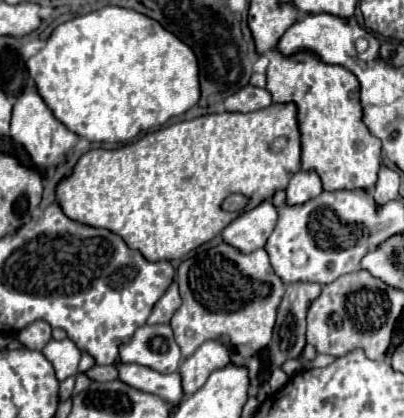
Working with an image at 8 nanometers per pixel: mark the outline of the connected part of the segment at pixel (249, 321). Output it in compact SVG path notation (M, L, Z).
M220 243L194 255L198 257L184 259L178 267L176 275L182 305L170 321L182 357L188 359L204 341L210 339L224 345L248 345L254 351L262 351L272 339L272 327L284 295L284 283L272 271L268 253L258 249L244 255L234 247Z

